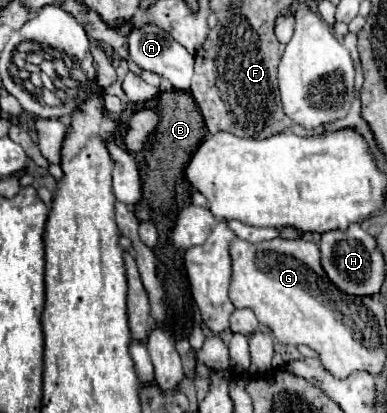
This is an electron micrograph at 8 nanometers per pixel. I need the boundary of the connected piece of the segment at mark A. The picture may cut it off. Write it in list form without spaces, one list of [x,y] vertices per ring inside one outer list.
[[[155,24],[133,28],[129,32],[129,56],[141,70],[149,70],[149,72],[163,76],[177,90],[189,90],[191,78],[193,78],[193,56],[179,42],[175,42],[163,28]]]

